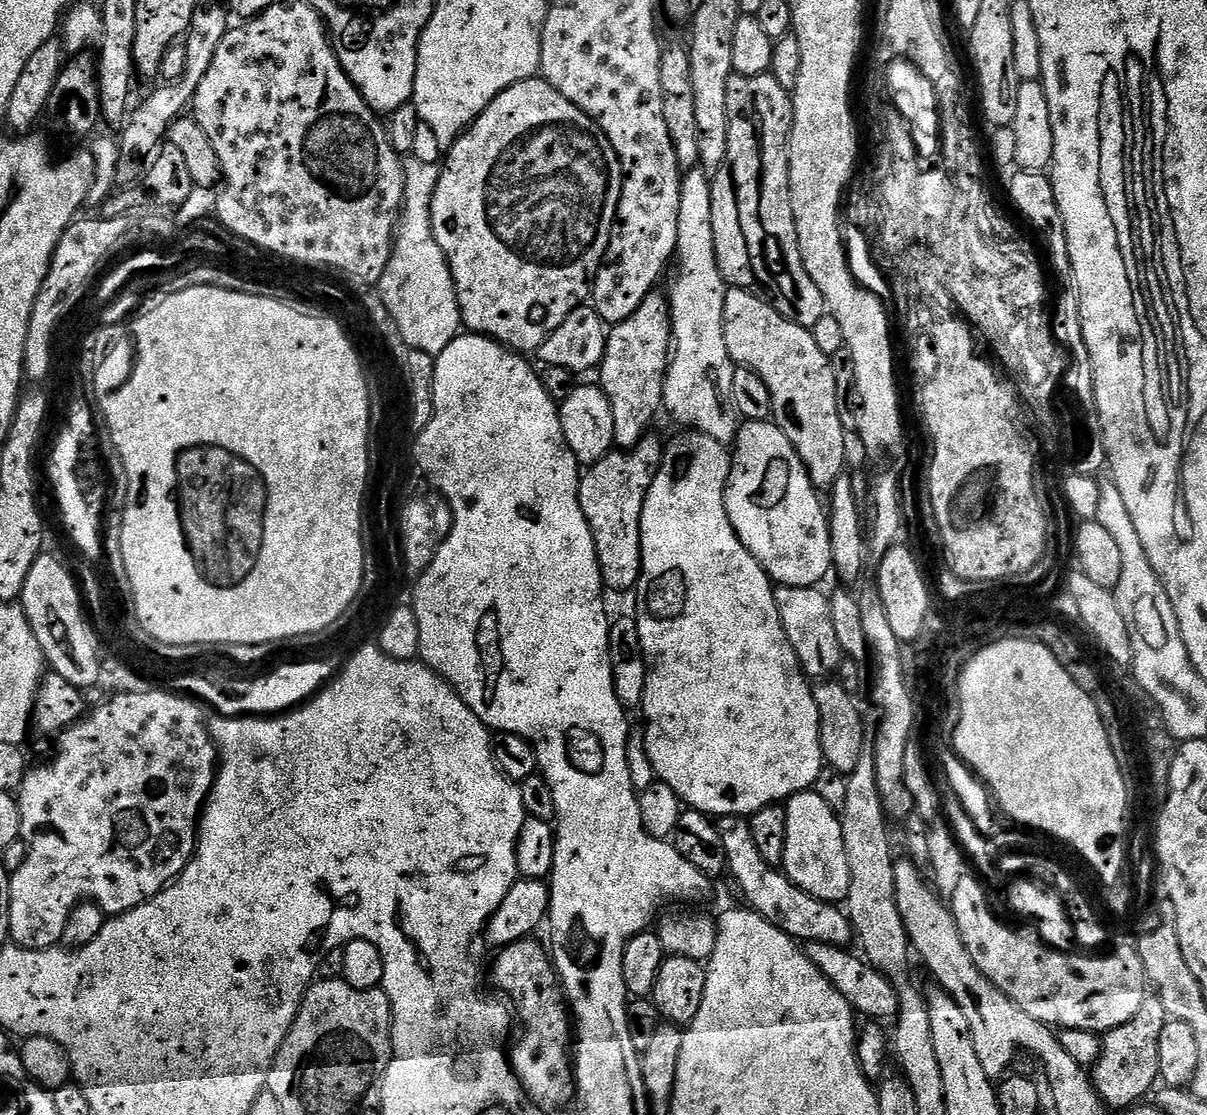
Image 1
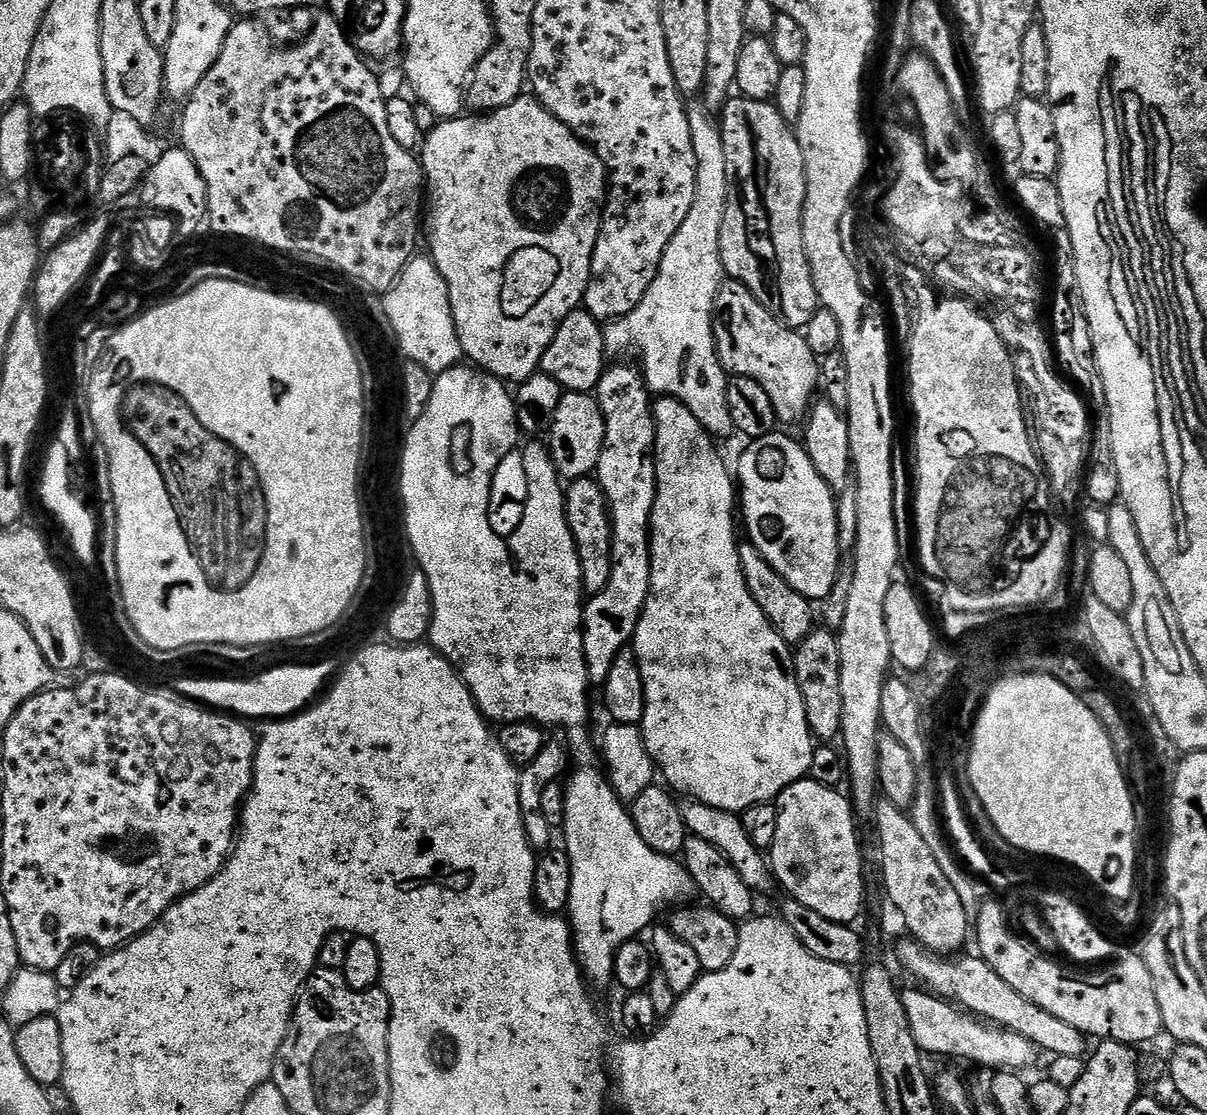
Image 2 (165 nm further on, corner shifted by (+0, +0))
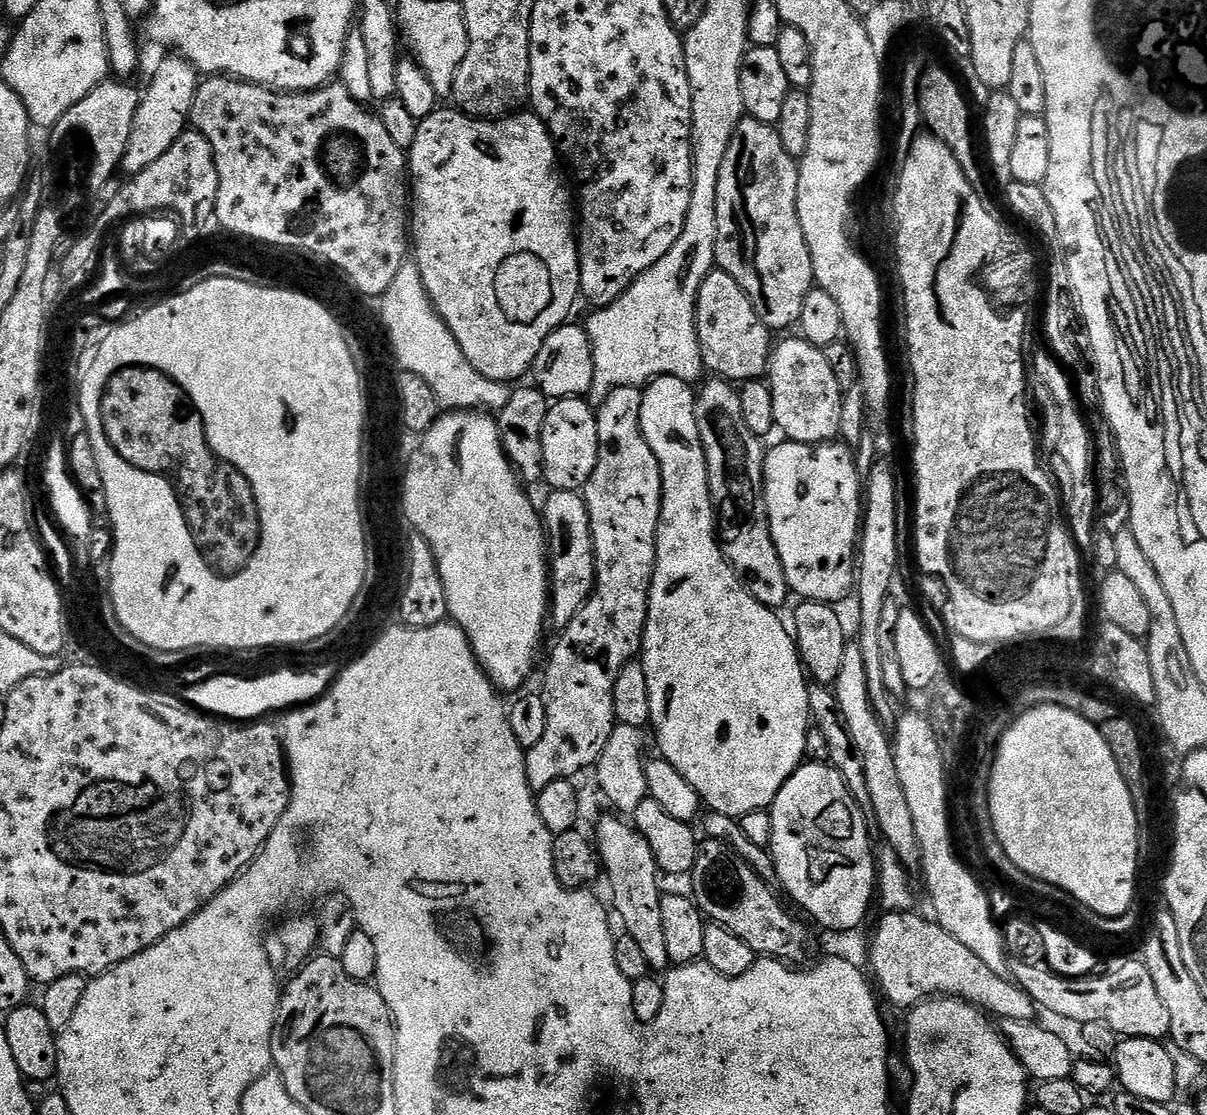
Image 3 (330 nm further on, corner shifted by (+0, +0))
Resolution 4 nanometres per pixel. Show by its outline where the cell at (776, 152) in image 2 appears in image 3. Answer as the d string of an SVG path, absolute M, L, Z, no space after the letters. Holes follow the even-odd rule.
M745 115L743 120L738 122L738 126L732 135L730 146L726 150L726 158L722 162L722 170L718 174L718 202L716 203L716 213L718 214L718 230L716 231L716 243L719 248L718 260L722 265L723 271L730 274L730 278L734 278L734 282L738 282L738 286L742 286L742 290L750 298L750 302L754 306L754 310L758 314L758 318L770 330L776 328L788 328L799 325L800 315L802 314L802 302L806 298L806 294L814 287L812 278L812 263L810 262L810 250L806 246L806 238L802 234L802 226L798 222L798 178L800 170L798 167L797 157L788 153L786 146L782 146L782 138L778 138L775 127L766 122L758 122L750 115Z

